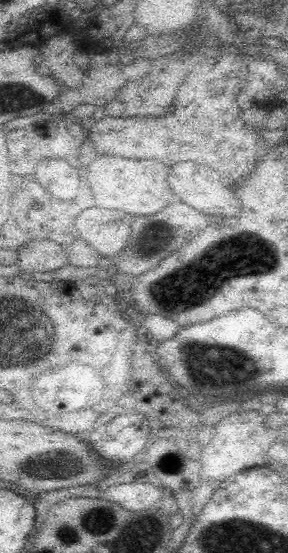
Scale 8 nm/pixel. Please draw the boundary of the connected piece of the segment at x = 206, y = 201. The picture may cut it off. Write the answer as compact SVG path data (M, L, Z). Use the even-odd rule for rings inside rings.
M178 162L168 168L170 190L188 206L216 216L232 216L240 202L222 184L218 172L196 162Z

